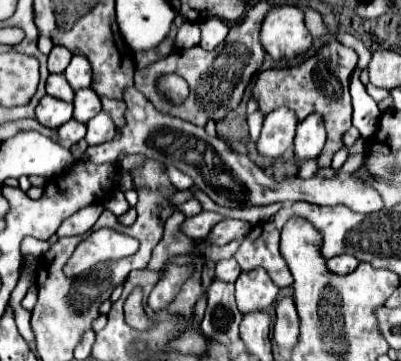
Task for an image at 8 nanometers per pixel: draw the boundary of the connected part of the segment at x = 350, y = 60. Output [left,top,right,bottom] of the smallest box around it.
[253,41,357,167]

